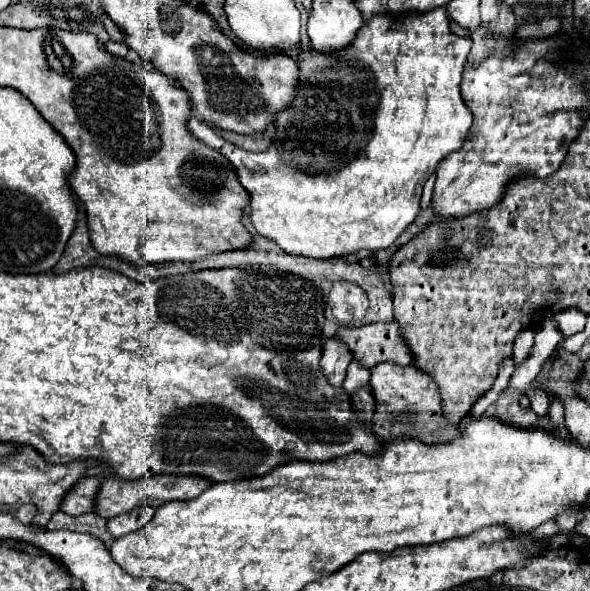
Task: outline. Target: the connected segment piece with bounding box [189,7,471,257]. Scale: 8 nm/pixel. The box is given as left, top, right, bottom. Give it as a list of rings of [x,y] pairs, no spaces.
[[[439,7],[439,11],[431,11],[431,15],[411,15],[411,19],[395,19],[391,15],[375,15],[371,23],[363,25],[363,31],[359,31],[359,39],[347,47],[347,51],[339,51],[339,55],[319,55],[313,51],[299,55],[299,69],[301,69],[301,85],[295,97],[293,107],[277,115],[277,141],[269,147],[265,153],[249,153],[245,149],[235,147],[233,143],[219,137],[211,127],[203,125],[197,119],[189,121],[189,129],[195,137],[199,137],[209,147],[223,153],[237,169],[241,185],[251,195],[251,221],[259,235],[275,241],[283,251],[295,253],[295,255],[307,255],[307,257],[347,257],[355,251],[367,249],[367,251],[379,251],[387,249],[419,213],[419,201],[423,193],[423,185],[427,177],[435,171],[437,163],[447,157],[453,151],[459,151],[463,147],[463,141],[467,137],[467,131],[471,127],[471,111],[467,109],[467,103],[461,95],[461,79],[463,69],[467,63],[467,55],[471,49],[471,39],[459,37],[449,29],[449,21],[445,15],[445,9]]]

